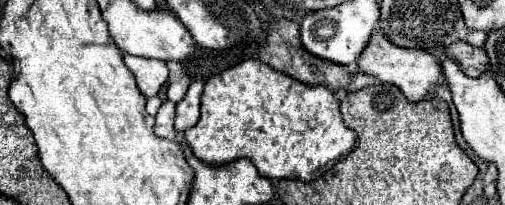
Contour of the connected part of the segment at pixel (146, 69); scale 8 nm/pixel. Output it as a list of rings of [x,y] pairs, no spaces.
[[[124,55],[124,63],[134,73],[138,81],[138,89],[146,97],[158,95],[160,87],[168,81],[168,67],[160,59],[144,59],[134,55]]]

